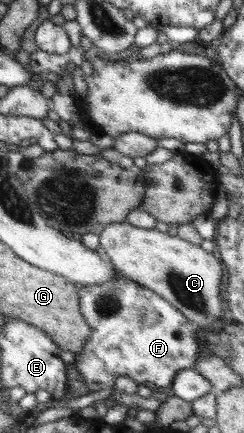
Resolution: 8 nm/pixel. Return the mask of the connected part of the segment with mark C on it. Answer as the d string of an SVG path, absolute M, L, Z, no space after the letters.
M125 221L107 225L99 234L99 240L99 247L105 249L117 271L166 299L185 318L195 322L201 332L214 327L227 315L219 288L224 270L222 263L201 246L156 228L142 229Z

